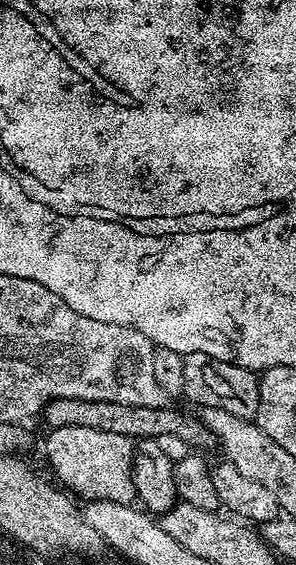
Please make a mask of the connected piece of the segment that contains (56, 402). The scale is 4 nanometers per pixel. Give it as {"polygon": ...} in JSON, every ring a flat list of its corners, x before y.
{"polygon":[[52,397,51,402,44,407,41,421,47,424,48,430,57,427,89,427,93,431,113,431,113,435,125,435,132,439,154,439,161,435,178,435,185,439,196,450,203,451,207,444,212,444,211,432,203,426,198,416,190,417,179,409,168,407,154,409,153,407,133,407,129,403,113,403,105,399,65,399]]}

